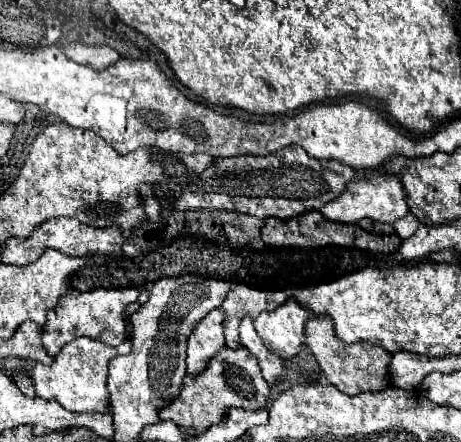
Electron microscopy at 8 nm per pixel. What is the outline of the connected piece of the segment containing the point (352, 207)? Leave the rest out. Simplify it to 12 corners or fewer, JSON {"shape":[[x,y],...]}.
{"shape":[[359,174],[321,208],[327,220],[393,224],[409,214],[399,176]]}

